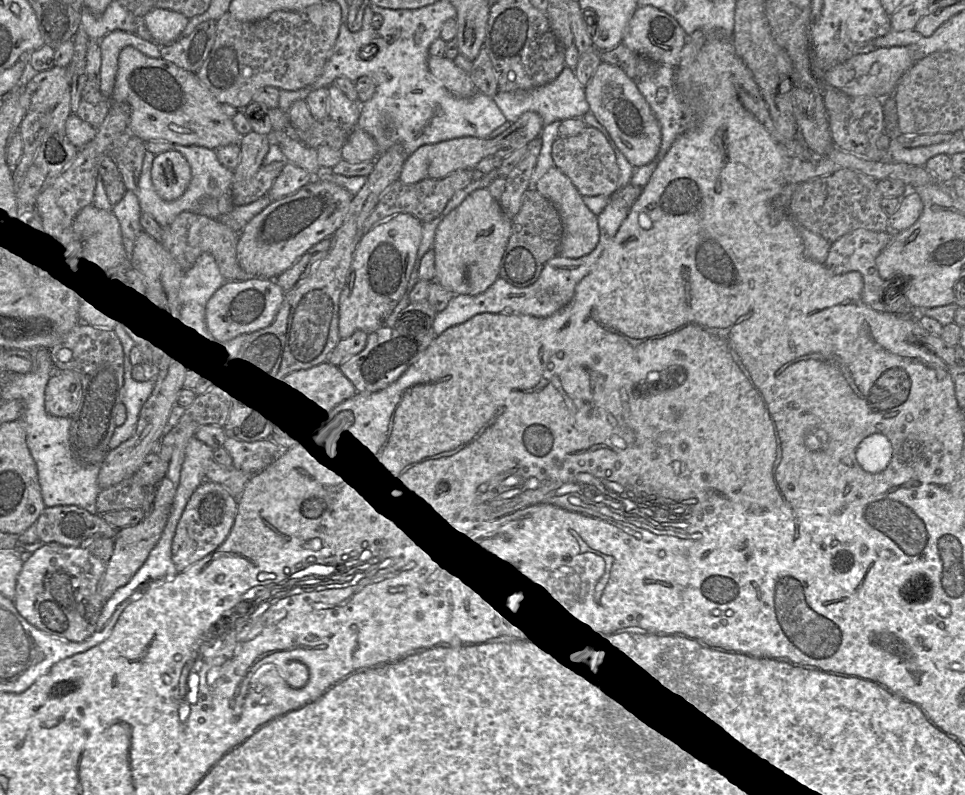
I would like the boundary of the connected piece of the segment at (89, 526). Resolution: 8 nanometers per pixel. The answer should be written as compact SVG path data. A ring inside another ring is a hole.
M76 505L46 507L35 523L39 541L78 546L93 536L114 539L119 529L107 523L101 515L92 514Z

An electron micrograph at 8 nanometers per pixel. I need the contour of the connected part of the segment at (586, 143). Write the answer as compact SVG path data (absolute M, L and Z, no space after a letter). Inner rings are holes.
M593 126L570 137L559 137L552 145L554 166L574 184L582 196L611 196L618 190L620 169L616 155L606 137Z

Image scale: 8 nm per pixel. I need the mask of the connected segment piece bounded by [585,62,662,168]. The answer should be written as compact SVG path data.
M601 62L585 87L585 95L590 112L610 133L632 166L644 166L656 158L662 142L660 123L635 82L621 68Z

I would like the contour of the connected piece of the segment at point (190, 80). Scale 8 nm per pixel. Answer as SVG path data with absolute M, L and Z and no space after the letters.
M131 46L123 48L119 54L118 71L111 97L106 98L100 89L95 89L86 76L81 91L81 99L93 104L104 100L128 103L131 107L128 131L131 135L146 143L150 141L167 141L175 145L201 146L217 150L230 144L240 144L242 138L242 135L236 130L232 118L224 112L223 105L200 82L196 73L184 70L162 58L146 56Z

